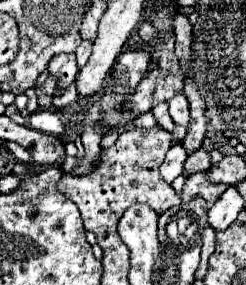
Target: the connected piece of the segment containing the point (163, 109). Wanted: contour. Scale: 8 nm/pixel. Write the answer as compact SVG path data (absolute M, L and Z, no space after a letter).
M159 103L159 105L155 105L155 107L151 109L151 113L155 115L159 127L163 127L165 131L173 131L173 129L175 129L173 119L169 117L169 105L167 105L167 103Z

